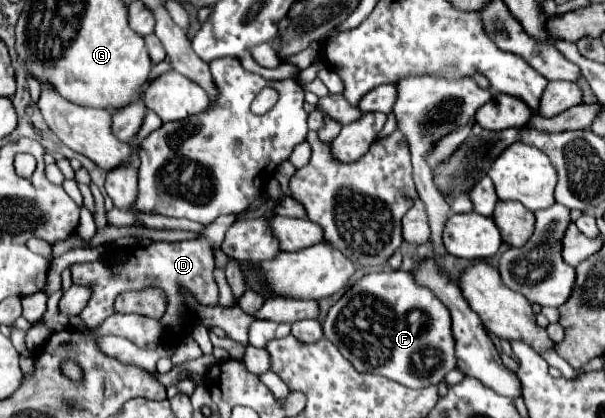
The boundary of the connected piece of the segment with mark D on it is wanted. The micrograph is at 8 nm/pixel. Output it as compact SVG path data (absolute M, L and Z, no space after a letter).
M224 214L206 230L202 232L202 238L188 240L188 242L154 242L150 246L134 246L134 248L118 248L106 260L98 262L84 262L84 264L72 264L70 266L71 279L73 284L78 286L90 286L90 308L84 308L80 312L82 322L88 328L98 328L108 316L114 314L114 300L118 294L126 290L142 290L142 286L156 286L162 288L168 296L168 310L160 318L160 326L166 332L168 340L182 340L182 336L176 333L176 326L180 322L180 314L183 309L188 310L182 292L190 292L196 302L204 306L218 306L218 286L212 276L214 268L214 256L212 246L220 244L224 240L226 230L236 222L236 214Z

